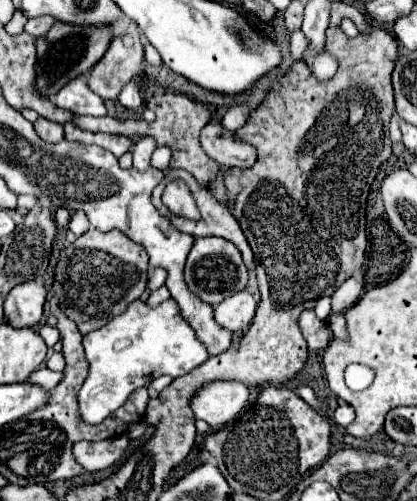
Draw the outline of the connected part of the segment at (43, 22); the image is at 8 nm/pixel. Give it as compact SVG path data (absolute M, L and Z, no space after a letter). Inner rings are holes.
M40 16L40 18L32 18L32 20L28 20L28 24L26 24L26 32L28 34L32 34L32 36L44 36L50 28L52 28L52 24L54 24L54 18L52 16Z

